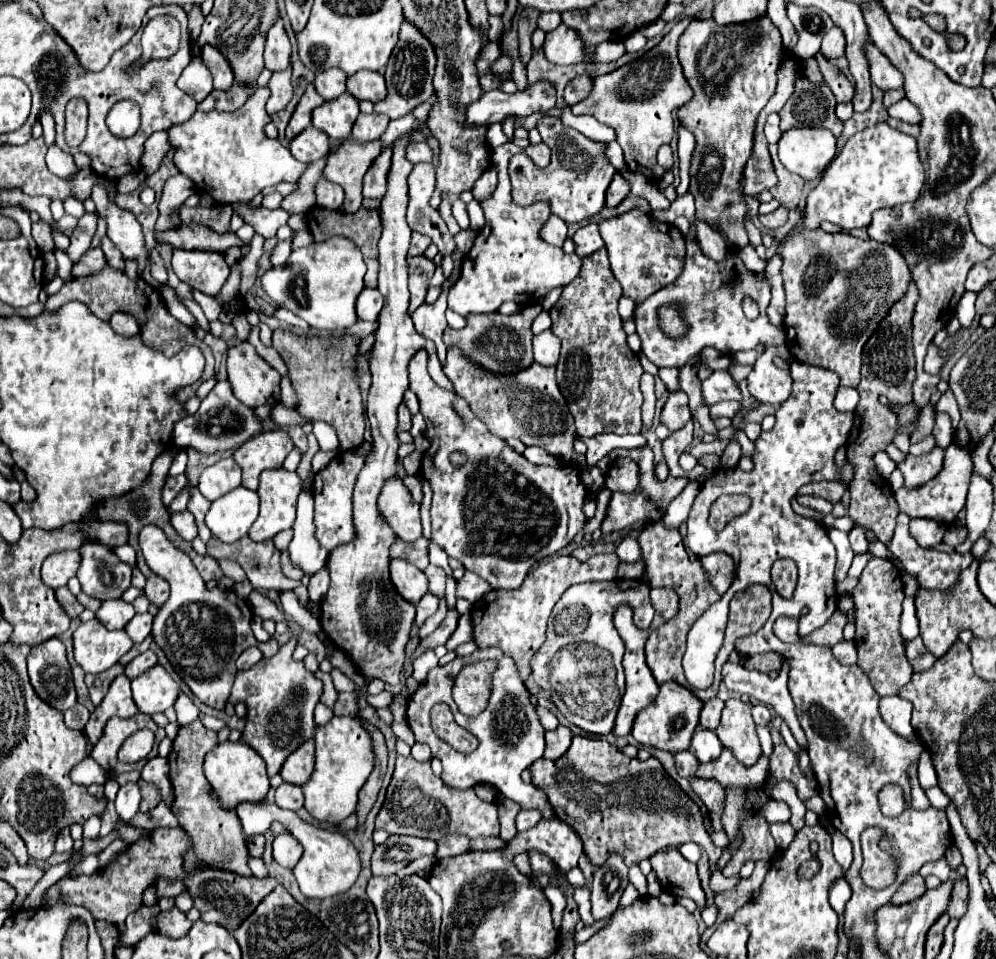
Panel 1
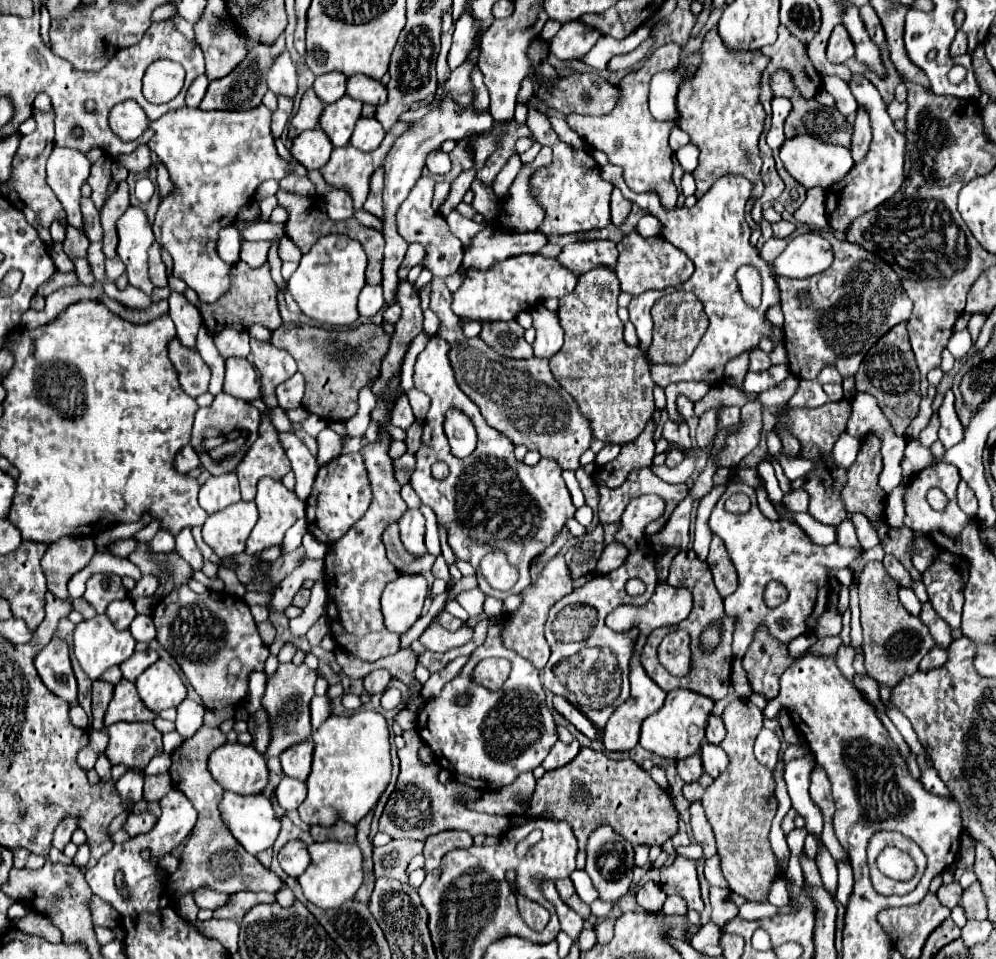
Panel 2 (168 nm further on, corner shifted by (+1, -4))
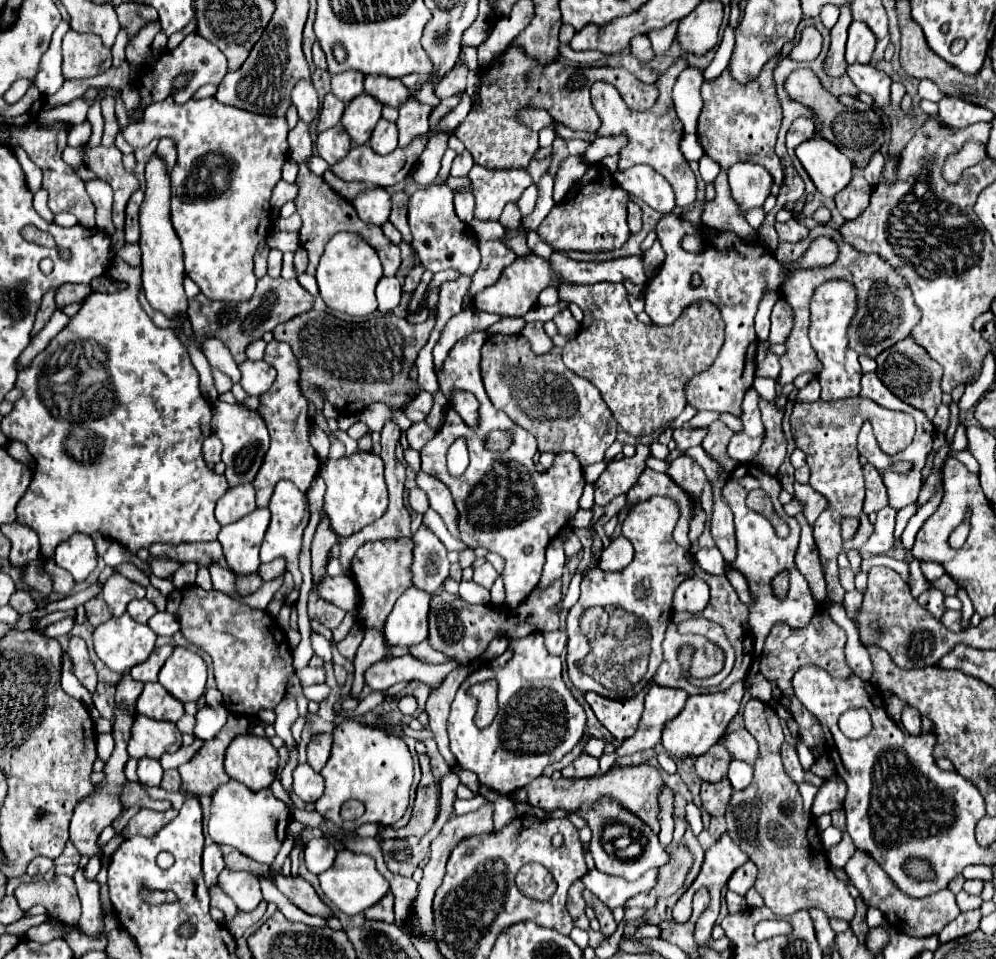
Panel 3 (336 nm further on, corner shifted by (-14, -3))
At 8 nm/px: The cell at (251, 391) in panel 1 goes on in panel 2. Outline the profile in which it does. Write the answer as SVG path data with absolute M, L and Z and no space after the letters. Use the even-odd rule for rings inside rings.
M242 357L226 359L224 393L234 395L244 401L258 399L260 397L260 377L258 377L256 367Z

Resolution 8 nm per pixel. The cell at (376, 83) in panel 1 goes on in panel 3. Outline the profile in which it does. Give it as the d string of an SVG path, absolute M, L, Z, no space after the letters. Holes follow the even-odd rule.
M379 74L365 76L365 92L393 108L399 108L401 104L405 104L407 98L411 96L411 92L401 84L401 80L379 76Z

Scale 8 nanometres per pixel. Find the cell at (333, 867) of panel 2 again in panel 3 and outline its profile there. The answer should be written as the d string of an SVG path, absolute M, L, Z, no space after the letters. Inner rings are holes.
M341 850L337 852L335 864L325 870L323 874L319 874L319 882L321 882L321 890L323 894L345 914L359 914L365 908L369 908L371 904L375 904L377 900L383 898L383 894L389 890L387 880L377 872L375 868L375 860L367 854L357 854L351 850Z

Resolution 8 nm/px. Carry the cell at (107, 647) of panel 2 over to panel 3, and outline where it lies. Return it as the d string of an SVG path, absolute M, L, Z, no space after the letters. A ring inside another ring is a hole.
M123 614L119 618L111 618L107 622L103 622L101 626L95 628L93 632L93 644L95 644L95 654L101 658L101 662L111 668L113 672L125 674L129 672L135 664L141 664L149 658L149 654L155 648L155 632L147 626L147 624L139 624L135 620L131 620L129 614Z

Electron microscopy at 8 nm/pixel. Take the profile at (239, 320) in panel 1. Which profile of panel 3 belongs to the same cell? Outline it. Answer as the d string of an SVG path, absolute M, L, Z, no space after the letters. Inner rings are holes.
M271 340L265 348L265 362L277 370L277 378L273 382L273 388L261 396L261 406L259 406L259 412L271 434L271 448L265 454L263 464L253 480L253 486L257 490L257 506L269 506L269 498L279 480L287 478L299 490L305 492L309 488L309 482L319 472L319 458L307 440L309 416L307 416L307 398L299 388L299 360L289 344Z

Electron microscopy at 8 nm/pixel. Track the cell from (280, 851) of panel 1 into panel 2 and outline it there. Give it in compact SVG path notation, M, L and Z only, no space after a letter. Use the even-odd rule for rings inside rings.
M288 841L278 853L278 861L290 877L300 877L310 865L310 855L302 841Z

